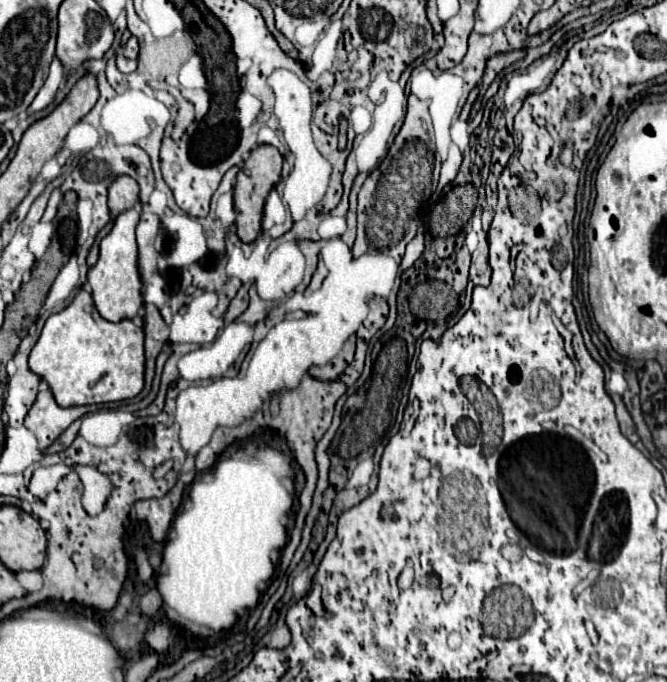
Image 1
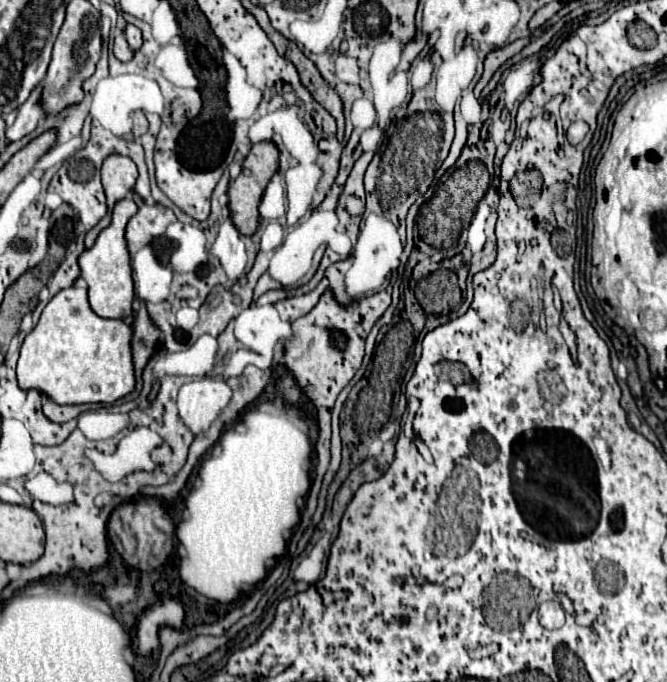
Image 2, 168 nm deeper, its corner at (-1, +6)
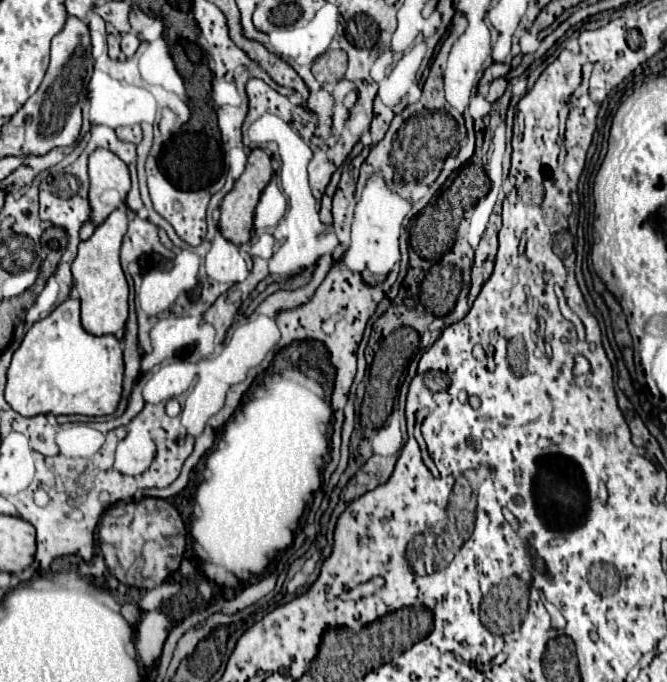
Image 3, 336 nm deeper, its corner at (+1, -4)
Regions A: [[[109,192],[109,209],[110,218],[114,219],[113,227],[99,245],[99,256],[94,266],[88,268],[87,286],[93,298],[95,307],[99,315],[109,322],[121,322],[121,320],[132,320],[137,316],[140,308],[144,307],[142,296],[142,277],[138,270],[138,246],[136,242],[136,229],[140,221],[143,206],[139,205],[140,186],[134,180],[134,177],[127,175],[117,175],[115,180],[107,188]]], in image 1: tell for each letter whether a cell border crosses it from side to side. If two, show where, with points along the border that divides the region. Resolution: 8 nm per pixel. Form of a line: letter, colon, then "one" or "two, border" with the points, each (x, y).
A: two, border (138, 204), (122, 211), (114, 219)

